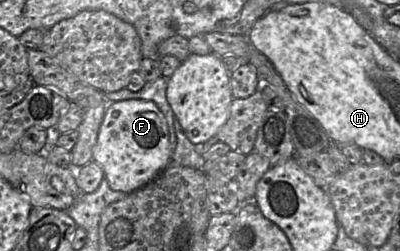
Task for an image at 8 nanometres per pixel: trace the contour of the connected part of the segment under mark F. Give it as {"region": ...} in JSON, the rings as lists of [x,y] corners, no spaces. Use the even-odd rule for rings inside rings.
{"region":[[[132,99],[109,103],[92,159],[101,166],[112,190],[132,193],[146,186],[171,163],[165,116],[152,101]]]}

